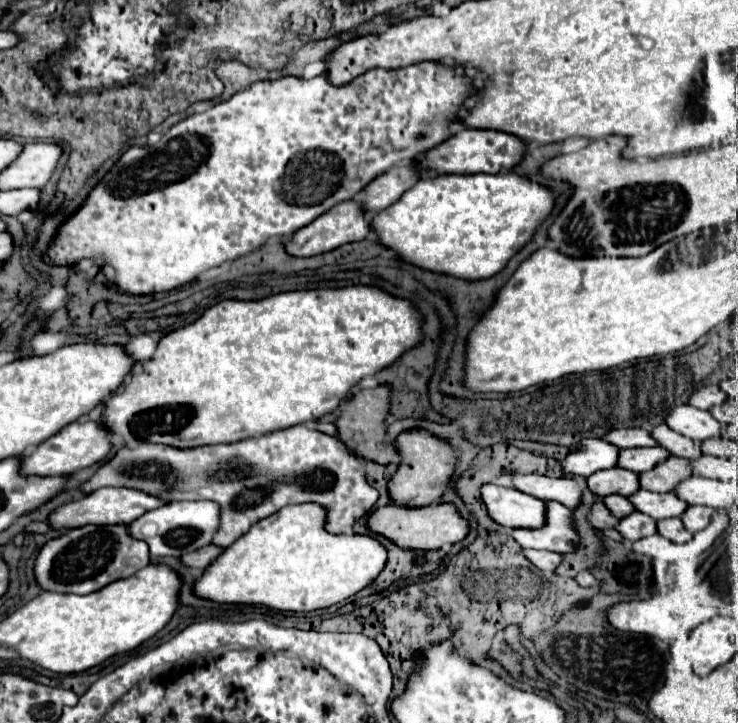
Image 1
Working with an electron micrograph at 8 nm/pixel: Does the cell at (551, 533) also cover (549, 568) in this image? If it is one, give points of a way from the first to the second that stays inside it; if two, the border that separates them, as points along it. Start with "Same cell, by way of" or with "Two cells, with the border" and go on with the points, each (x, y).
Two cells, with the border (525, 549), (549, 550), (550, 552), (557, 552), (563, 555)

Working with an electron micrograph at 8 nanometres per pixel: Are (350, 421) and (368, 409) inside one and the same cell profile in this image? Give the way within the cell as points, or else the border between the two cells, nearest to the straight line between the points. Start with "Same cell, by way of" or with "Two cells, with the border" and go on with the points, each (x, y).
Same cell, by way of (360, 420)

